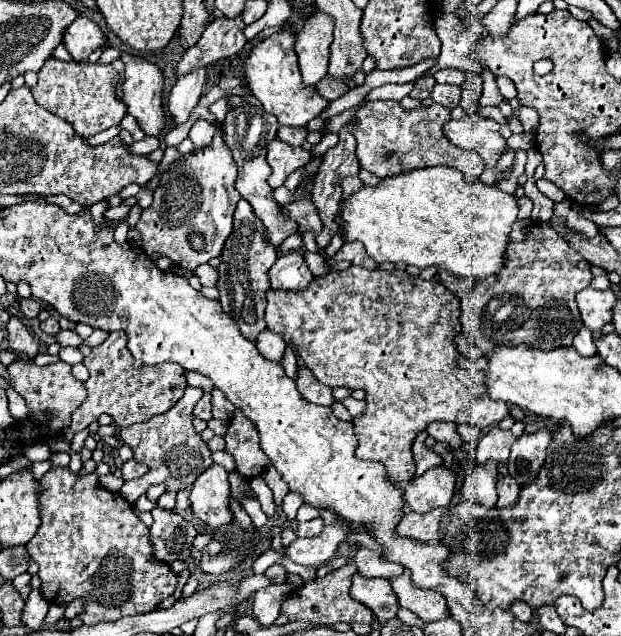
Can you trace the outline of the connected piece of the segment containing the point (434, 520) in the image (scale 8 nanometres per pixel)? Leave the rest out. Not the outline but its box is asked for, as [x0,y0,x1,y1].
[397,508,449,542]

